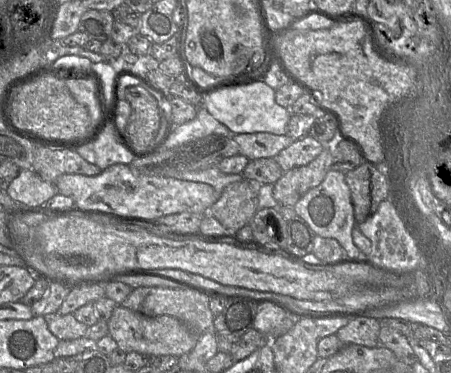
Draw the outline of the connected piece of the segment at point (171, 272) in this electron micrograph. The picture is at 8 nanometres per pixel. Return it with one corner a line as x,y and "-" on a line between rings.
132,269
126,270
121,274
153,275
165,277
176,282
185,284
188,287
197,291
220,294
226,297
245,296
255,298
278,296
278,294
272,292
252,291
250,289
237,286
226,286
199,274
193,274
191,272
187,272
180,269

